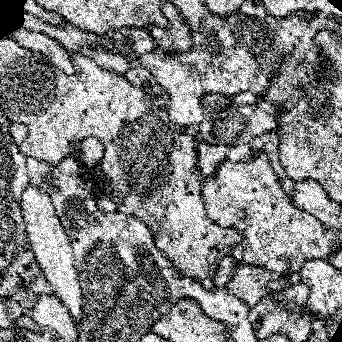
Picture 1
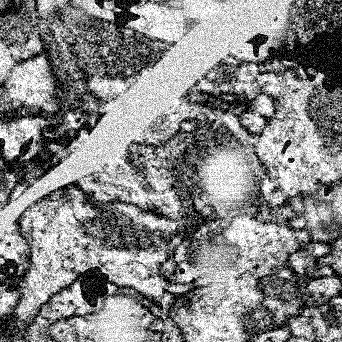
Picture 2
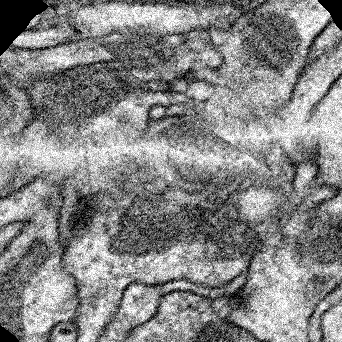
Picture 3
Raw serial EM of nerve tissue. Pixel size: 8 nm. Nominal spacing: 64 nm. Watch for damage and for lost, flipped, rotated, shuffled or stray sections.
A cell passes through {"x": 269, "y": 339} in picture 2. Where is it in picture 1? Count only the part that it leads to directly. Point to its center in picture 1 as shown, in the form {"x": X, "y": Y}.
{"x": 251, "y": 6}

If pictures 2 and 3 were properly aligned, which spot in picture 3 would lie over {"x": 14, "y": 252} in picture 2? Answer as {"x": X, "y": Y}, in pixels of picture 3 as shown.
{"x": 62, "y": 297}

